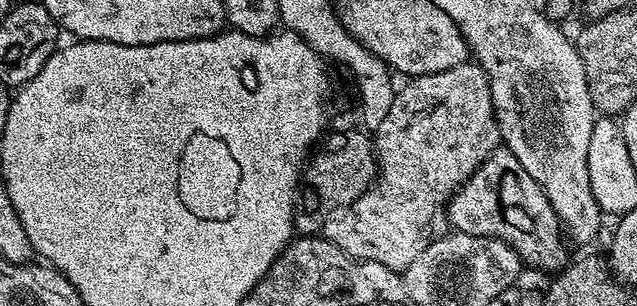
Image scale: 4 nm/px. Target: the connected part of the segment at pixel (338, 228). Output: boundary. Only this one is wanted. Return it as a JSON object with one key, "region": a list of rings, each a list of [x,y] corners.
{"region":[[[469,60],[458,64],[458,68],[450,68],[446,72],[434,72],[426,76],[418,76],[407,83],[409,86],[402,85],[396,90],[394,102],[390,107],[390,112],[384,117],[382,124],[374,131],[374,145],[376,148],[376,169],[378,171],[375,182],[354,204],[335,210],[326,220],[322,234],[329,238],[342,252],[346,252],[349,258],[357,259],[361,262],[377,262],[386,268],[397,272],[408,269],[409,264],[434,240],[444,237],[449,233],[450,223],[448,221],[448,201],[452,199],[460,186],[471,176],[478,167],[501,145],[500,125],[496,119],[496,109],[490,96],[490,80],[481,66],[476,65],[475,61]]]}

